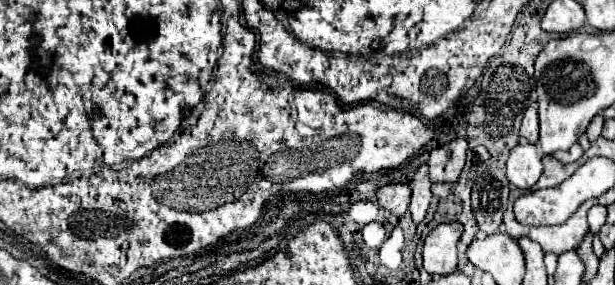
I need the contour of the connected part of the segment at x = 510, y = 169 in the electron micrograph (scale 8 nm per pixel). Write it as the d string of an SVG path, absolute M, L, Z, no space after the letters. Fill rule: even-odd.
M530 143L516 145L510 151L510 157L506 161L508 181L520 189L530 189L542 175L540 159L542 159L542 155L538 153L536 145L530 145Z

